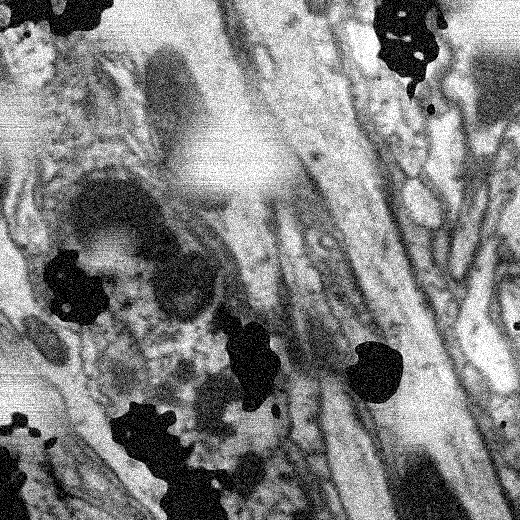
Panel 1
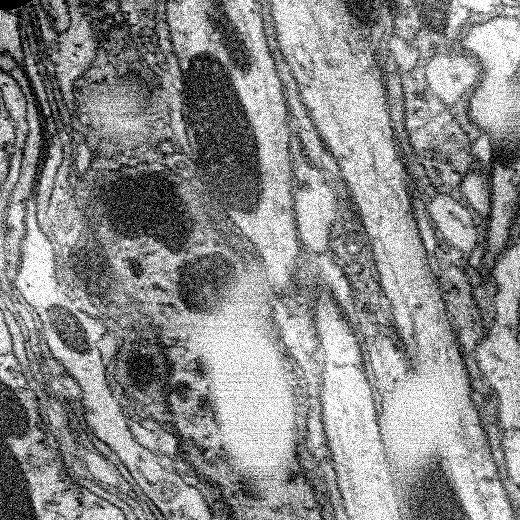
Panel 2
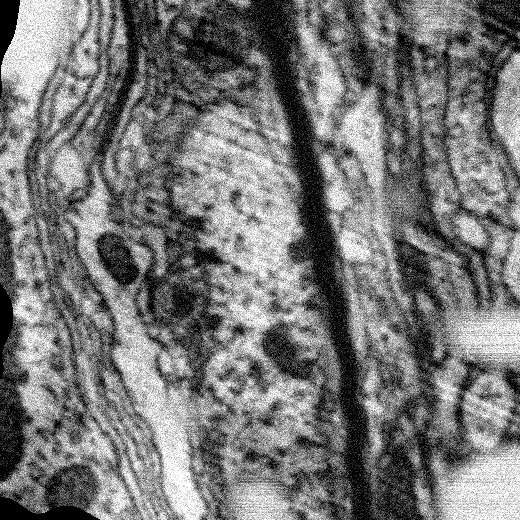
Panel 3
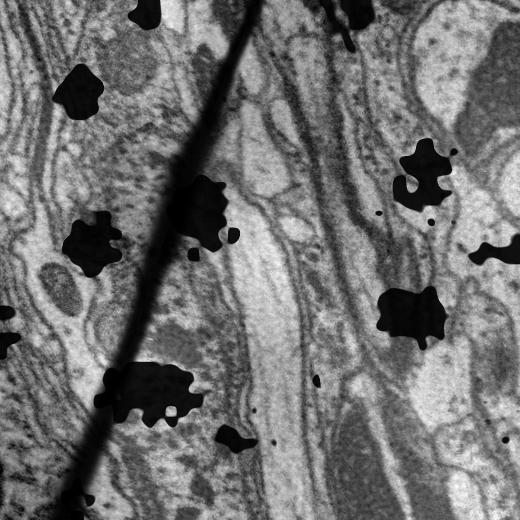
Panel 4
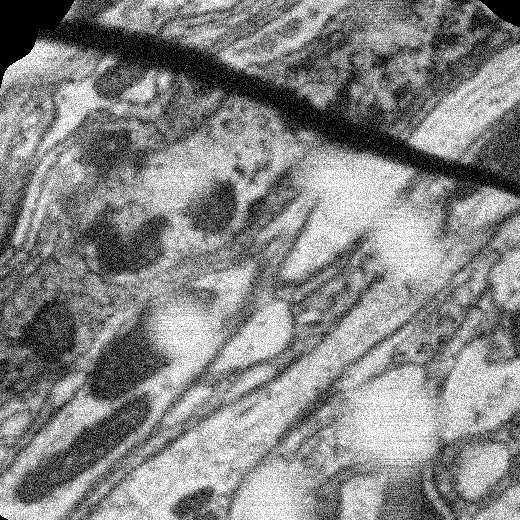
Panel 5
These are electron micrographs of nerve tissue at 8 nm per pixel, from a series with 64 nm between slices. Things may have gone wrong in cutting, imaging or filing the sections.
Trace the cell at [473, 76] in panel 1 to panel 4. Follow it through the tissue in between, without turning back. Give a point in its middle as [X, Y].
[484, 70]

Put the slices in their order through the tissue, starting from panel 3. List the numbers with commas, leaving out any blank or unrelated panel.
3, 4, 5, 2, 1

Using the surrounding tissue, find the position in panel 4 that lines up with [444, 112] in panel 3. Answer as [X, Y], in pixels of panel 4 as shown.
[366, 91]

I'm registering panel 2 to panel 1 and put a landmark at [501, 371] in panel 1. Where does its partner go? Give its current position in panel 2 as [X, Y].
[517, 392]

